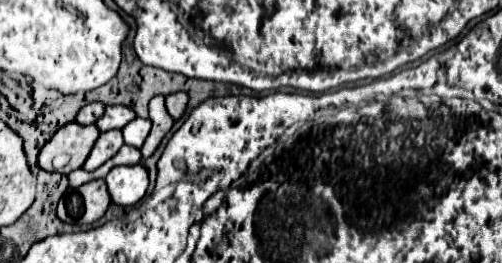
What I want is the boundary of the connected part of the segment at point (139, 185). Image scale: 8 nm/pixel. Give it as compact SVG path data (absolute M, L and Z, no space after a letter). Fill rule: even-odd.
M131 165L131 167L115 167L109 175L107 175L107 185L109 185L109 193L113 203L129 207L135 205L137 201L143 199L147 185L149 185L149 177L143 165Z

